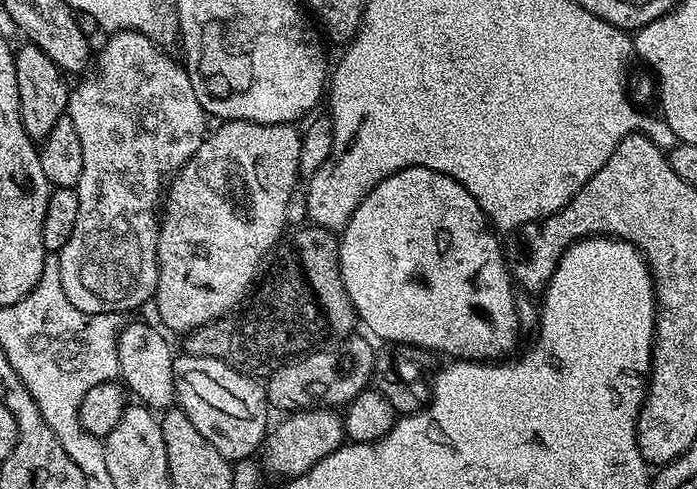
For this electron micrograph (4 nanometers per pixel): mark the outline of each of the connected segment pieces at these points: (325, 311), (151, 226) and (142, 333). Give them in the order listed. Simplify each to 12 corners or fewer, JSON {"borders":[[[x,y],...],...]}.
{"borders":[[[337,237],[279,245],[248,308],[183,337],[260,378],[353,335]],[[119,31],[69,91],[59,249],[88,316],[155,297],[166,181],[206,139],[189,69]],[[123,325],[127,391],[153,410],[178,400],[177,353],[159,327]]]}

